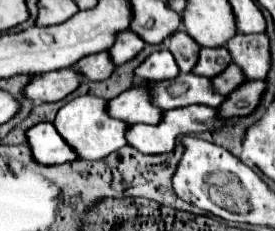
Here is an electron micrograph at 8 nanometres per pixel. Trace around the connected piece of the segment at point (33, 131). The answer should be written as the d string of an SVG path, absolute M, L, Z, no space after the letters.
M51 123L31 127L27 137L35 161L43 165L61 165L77 159L77 153L67 145L67 141L57 133L57 129Z

